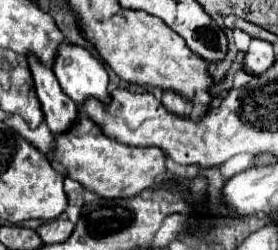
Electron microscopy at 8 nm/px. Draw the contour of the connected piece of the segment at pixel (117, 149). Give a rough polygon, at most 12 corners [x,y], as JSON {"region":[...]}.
{"region":[[85,117],[55,161],[99,197],[135,197],[165,171],[157,147],[105,137]]}

